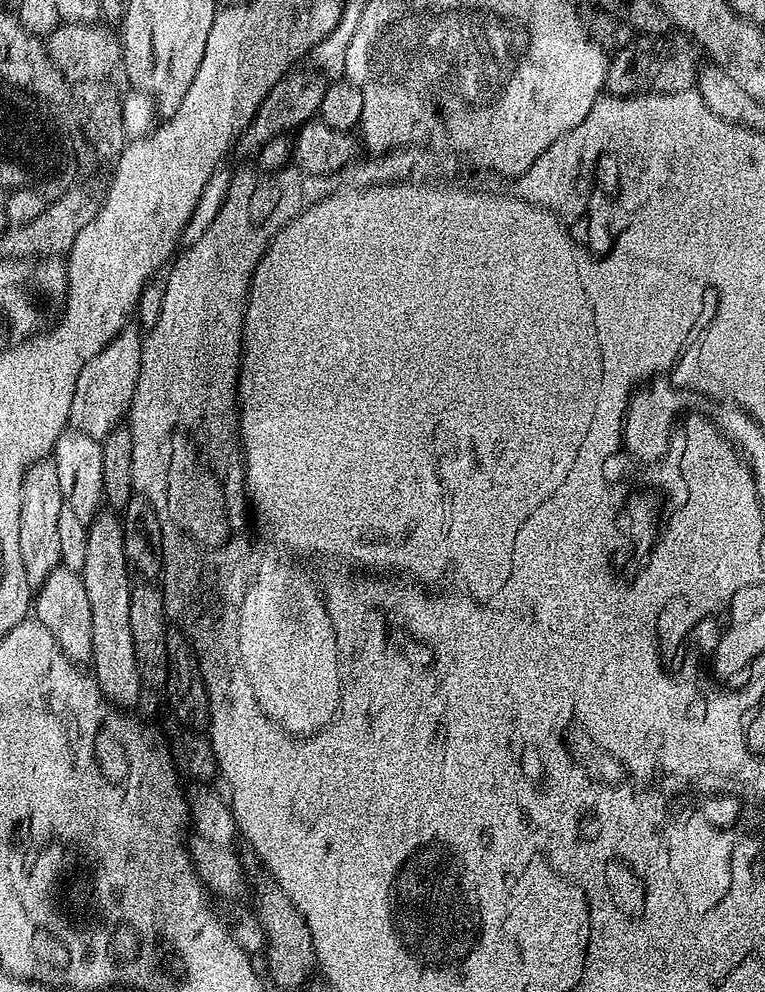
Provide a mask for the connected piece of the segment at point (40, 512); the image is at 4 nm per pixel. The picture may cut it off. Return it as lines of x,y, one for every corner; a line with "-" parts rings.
45,458
31,464
22,478
22,514
18,518
18,547
22,550
22,567
26,570
26,582
33,590
40,589
55,568
61,567
62,549
58,534
58,518
62,515
64,507
62,486
58,486
55,459

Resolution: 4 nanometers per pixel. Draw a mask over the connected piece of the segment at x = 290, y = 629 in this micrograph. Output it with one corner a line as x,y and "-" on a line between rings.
276,568
273,572
264,572
249,583
238,626
238,642
242,666
246,666
248,684
254,686
254,698
258,698
258,706
271,720
276,721
285,732
294,736
310,736
314,732
332,723
338,704
334,692
328,688
320,689
323,684
340,683
340,659
336,649
334,626
330,622
330,614
325,597
303,576
292,568

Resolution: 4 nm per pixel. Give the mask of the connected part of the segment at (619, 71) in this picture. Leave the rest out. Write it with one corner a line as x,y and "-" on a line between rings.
637,35
624,48
611,53
605,89
614,96
643,96
646,92
678,94
695,89
696,76
702,67
702,52
687,35

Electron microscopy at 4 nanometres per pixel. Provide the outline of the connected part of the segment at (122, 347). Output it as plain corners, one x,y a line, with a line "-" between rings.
129,326
121,330
86,366
82,366
82,374
78,374
78,382
74,386
74,402
70,402
68,423
82,434
90,434
90,438
101,441
110,429
117,427
120,420
129,415
134,390
138,386
138,374
142,362
142,346
144,336
141,329

